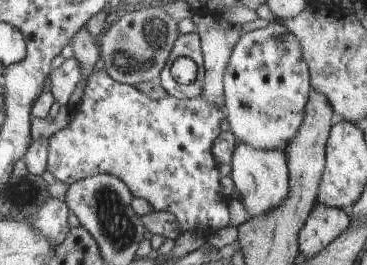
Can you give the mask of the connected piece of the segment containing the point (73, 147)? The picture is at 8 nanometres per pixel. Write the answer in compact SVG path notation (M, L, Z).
M105 69L90 76L83 104L73 108L73 117L51 139L48 171L55 179L71 185L101 173L114 175L126 182L134 197L146 198L155 211L174 214L184 231L201 230L207 235L229 228L229 202L213 154L214 144L222 134L222 120L227 119L225 104L218 106L202 97L179 100L171 95L152 100L138 87L117 82Z

